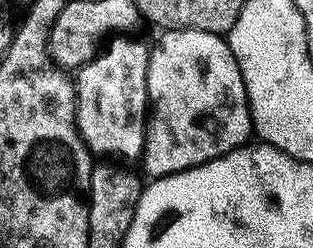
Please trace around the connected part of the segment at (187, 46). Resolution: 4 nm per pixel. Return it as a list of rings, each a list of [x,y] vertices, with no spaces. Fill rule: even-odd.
[[[179,28],[169,30],[157,45],[152,45],[149,54],[149,65],[147,66],[147,94],[149,95],[148,116],[145,126],[145,151],[143,161],[145,168],[150,172],[150,177],[169,176],[173,172],[186,172],[188,168],[195,168],[198,164],[205,164],[216,156],[224,156],[233,148],[239,148],[250,139],[253,132],[253,120],[249,117],[249,100],[245,97],[245,83],[243,74],[235,62],[235,58],[229,49],[229,41],[224,35],[215,32],[204,32],[203,30],[191,30],[190,28]]]

